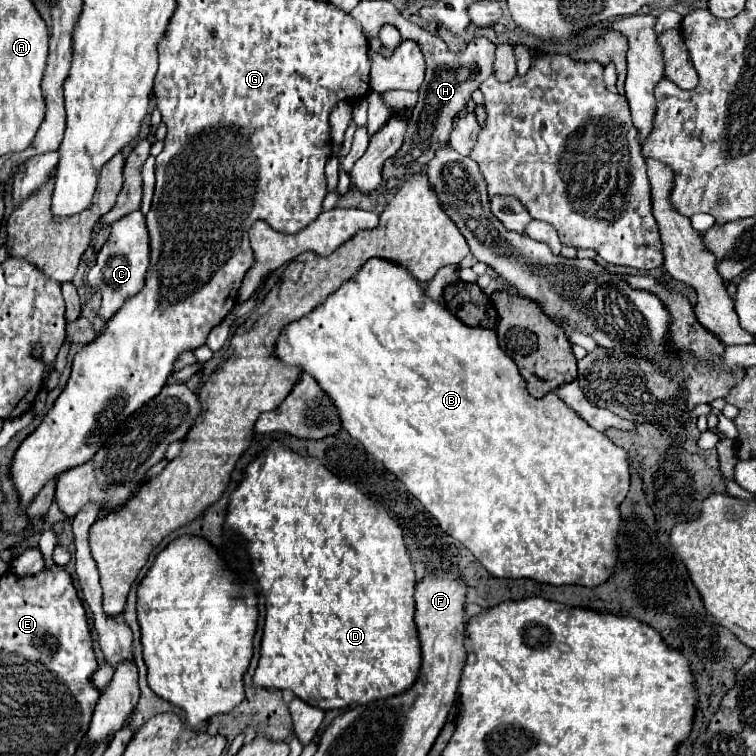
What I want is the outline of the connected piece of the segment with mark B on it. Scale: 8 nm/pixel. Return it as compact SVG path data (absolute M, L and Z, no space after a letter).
M370 258L358 270L358 274L354 274L334 294L330 294L324 304L306 314L306 318L286 326L276 344L276 356L286 364L302 366L304 372L312 374L318 380L322 390L336 404L342 418L342 428L352 438L362 442L366 452L374 454L378 462L382 462L392 474L396 474L396 478L406 484L408 492L416 496L422 506L438 520L440 528L460 544L464 544L492 576L508 578L512 574L512 580L532 578L536 582L552 586L578 584L590 588L604 584L604 580L612 576L612 568L616 568L618 560L616 536L622 522L618 508L630 488L630 464L626 452L618 448L606 434L588 426L554 392L546 394L540 400L532 398L518 372L518 366L498 346L496 334L486 328L470 328L460 324L460 320L452 316L444 304L424 296L422 284L416 284L414 276L404 266L382 258Z

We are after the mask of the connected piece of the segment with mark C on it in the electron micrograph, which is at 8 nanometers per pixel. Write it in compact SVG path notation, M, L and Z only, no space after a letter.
M140 210L130 212L128 216L122 216L112 224L110 236L102 250L98 252L96 264L88 270L88 282L102 292L102 308L100 318L110 320L124 300L128 296L134 296L144 286L144 272L148 270L148 258L150 258L150 246L148 246L148 230L144 222L144 214Z

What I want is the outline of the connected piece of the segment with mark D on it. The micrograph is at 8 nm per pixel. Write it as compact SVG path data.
M276 444L268 454L260 454L246 470L244 480L230 496L226 528L236 530L240 536L246 538L248 554L252 558L252 570L256 574L258 586L266 598L266 624L260 648L260 662L254 674L254 684L262 688L278 688L278 690L292 690L300 700L320 710L340 710L350 708L356 704L368 704L380 698L390 698L400 692L406 692L418 676L422 652L418 642L418 630L414 626L414 568L412 560L406 552L406 544L402 538L400 526L388 516L388 512L378 502L364 496L354 484L336 478L328 468L322 466L318 458L302 458L290 452L286 446Z

